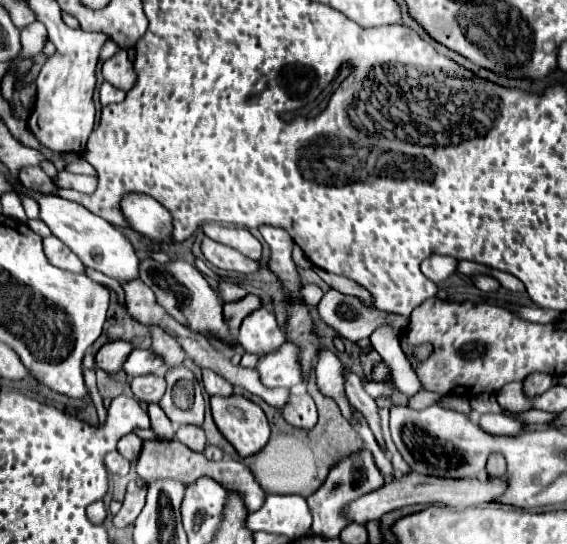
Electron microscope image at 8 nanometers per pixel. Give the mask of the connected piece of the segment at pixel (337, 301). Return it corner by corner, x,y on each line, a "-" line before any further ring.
329,290
321,298
317,312
327,326
331,326
341,338
347,338
351,342
369,338
369,334
381,324
391,324
397,334
401,334
407,324
405,316
387,316
377,308
369,310
361,304
359,298
341,294
337,290

